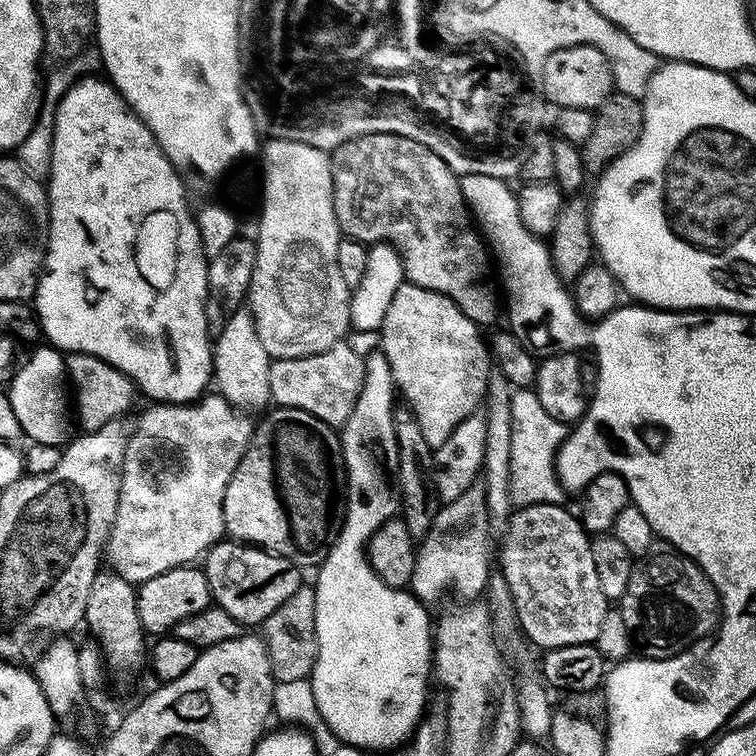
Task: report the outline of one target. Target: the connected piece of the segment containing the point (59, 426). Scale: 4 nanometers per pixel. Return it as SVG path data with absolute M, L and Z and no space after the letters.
M43 346L32 352L32 357L24 364L24 369L11 377L10 395L16 416L25 437L31 443L63 445L68 432L68 416L70 420L70 392L66 387L66 360L59 348Z

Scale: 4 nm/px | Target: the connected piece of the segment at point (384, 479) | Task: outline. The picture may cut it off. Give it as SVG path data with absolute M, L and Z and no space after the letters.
M379 350L373 352L373 356L370 356L370 354L364 356L364 377L362 378L362 390L360 391L360 393L358 394L358 398L354 402L354 410L350 410L350 418L346 418L346 422L342 425L338 432L340 438L340 449L344 451L344 475L346 477L344 525L342 526L342 530L340 531L340 537L338 537L338 539L335 540L335 542L333 542L333 544L331 544L331 546L328 548L328 557L324 559L323 564L319 565L317 572L320 573L317 574L316 581L314 581L314 587L316 590L316 637L318 638L318 654L316 655L316 665L314 666L314 670L312 671L312 675L310 677L312 682L312 689L314 690L314 699L318 702L318 710L322 710L322 718L326 718L326 726L330 726L330 730L334 730L334 734L336 735L336 737L339 738L340 741L342 741L345 745L354 748L363 748L367 750L369 753L388 752L391 750L391 748L398 747L399 744L401 744L401 746L404 746L407 745L409 741L411 741L416 729L420 727L422 717L425 715L424 703L426 703L428 700L428 676L430 680L430 677L433 675L434 672L434 628L430 622L428 625L429 609L425 607L425 605L421 603L421 601L417 600L416 597L412 595L411 591L402 588L391 588L390 586L386 586L382 582L382 578L378 578L378 574L370 565L368 565L368 554L366 551L368 539L370 539L372 535L375 532L377 532L377 530L379 530L379 528L382 527L387 520L393 519L393 517L395 517L398 512L398 489L396 486L396 477L394 475L396 467L398 466L398 442L394 438L394 426L396 425L396 423L394 423L394 421L392 420L392 409L394 407L394 403L397 401L398 393L396 390L396 383L394 382L394 374L390 370L390 362L387 358L385 358L383 352Z

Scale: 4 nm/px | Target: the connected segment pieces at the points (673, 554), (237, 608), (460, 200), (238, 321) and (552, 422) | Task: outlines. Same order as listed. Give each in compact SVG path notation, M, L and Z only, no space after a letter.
M667 542L653 543L652 549L633 563L618 611L626 618L635 651L650 660L676 656L702 637L712 635L721 618L720 596L708 575Z
M231 538L213 544L203 557L202 567L210 582L215 607L226 610L226 614L238 618L238 622L245 626L263 625L264 620L270 618L270 614L274 614L274 610L278 610L278 606L282 606L282 602L302 586L300 565L264 548Z
M375 132L347 140L330 152L334 178L334 214L341 233L369 246L390 244L400 253L404 279L414 286L434 290L466 314L477 326L492 324L502 316L502 292L494 275L490 249L474 223L460 189L460 176L442 162L434 150L389 132Z
M241 306L235 313L218 329L214 336L214 347L212 350L212 374L214 384L219 395L226 398L226 402L230 402L233 408L245 413L253 414L259 408L267 409L269 407L272 395L270 394L270 366L273 359L268 355L266 346L262 346L262 342L258 339L258 326L254 324L254 318L247 307Z
M515 389L511 396L510 494L517 507L557 504L563 501L563 485L556 476L555 459L568 433L567 425L550 417L533 389Z

